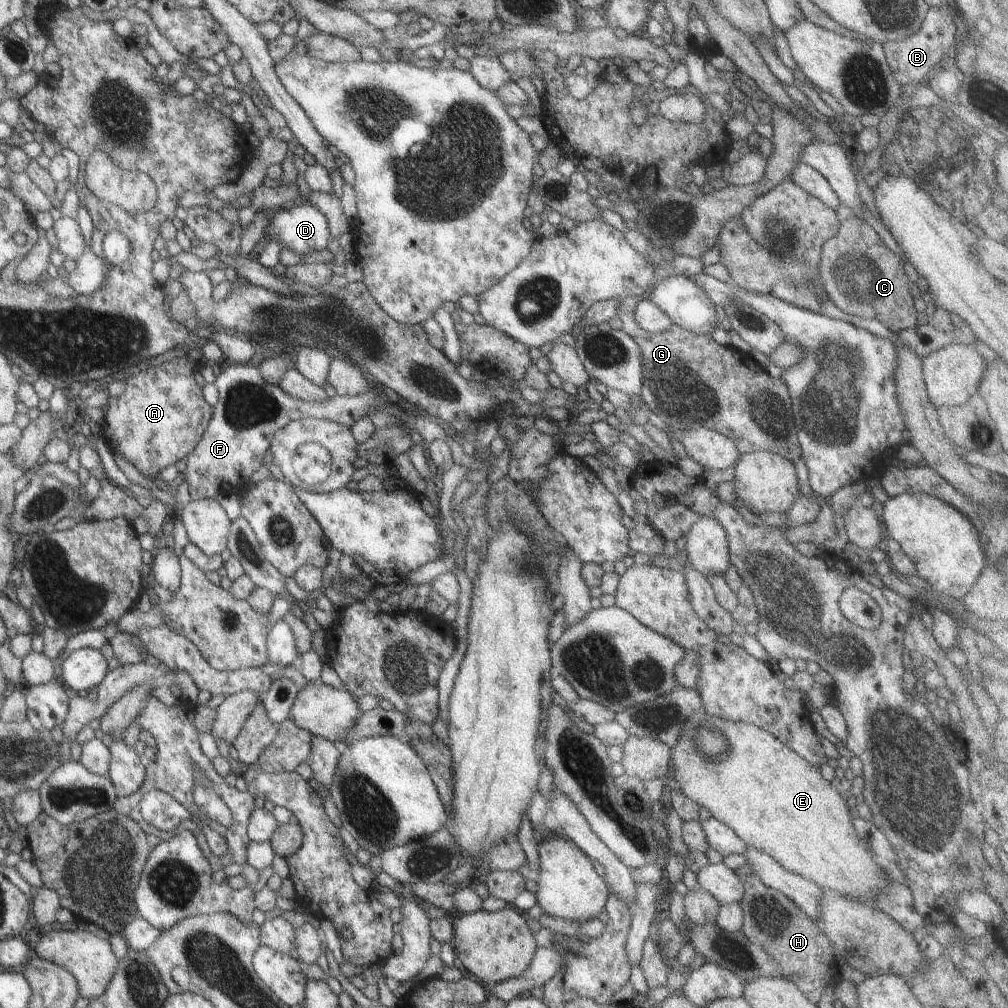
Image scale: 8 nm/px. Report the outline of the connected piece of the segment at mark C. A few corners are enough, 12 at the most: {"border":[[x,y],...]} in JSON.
{"border":[[848,206],[820,246],[839,311],[916,325],[903,261]]}

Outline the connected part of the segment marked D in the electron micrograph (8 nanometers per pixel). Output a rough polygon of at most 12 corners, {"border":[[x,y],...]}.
{"border":[[313,205],[275,207],[264,236],[298,255],[327,249]]}

